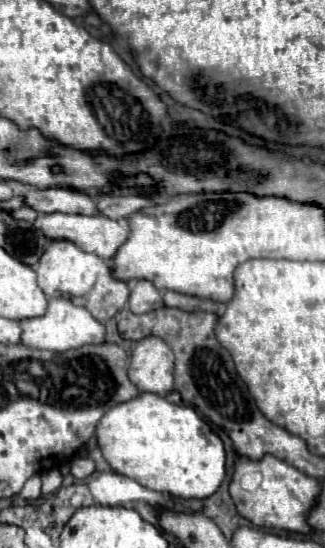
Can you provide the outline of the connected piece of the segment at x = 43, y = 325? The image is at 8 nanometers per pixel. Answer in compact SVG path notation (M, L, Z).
M48 298L48 310L44 316L20 320L18 324L22 328L22 344L26 348L38 348L50 352L66 352L86 344L100 344L106 338L104 324L98 322L86 308L72 304L68 298Z

